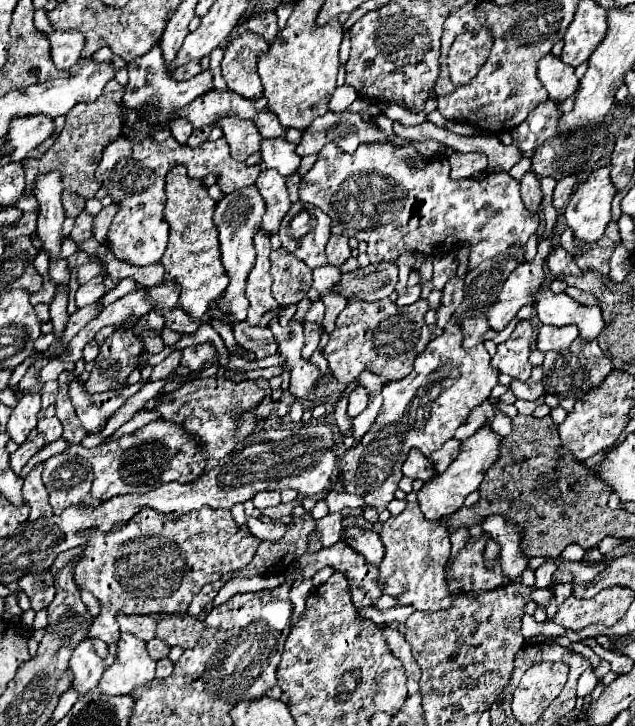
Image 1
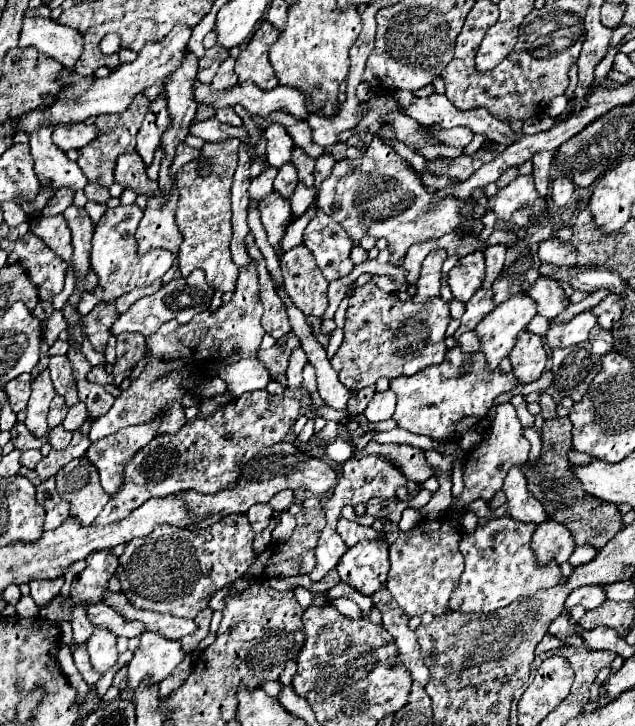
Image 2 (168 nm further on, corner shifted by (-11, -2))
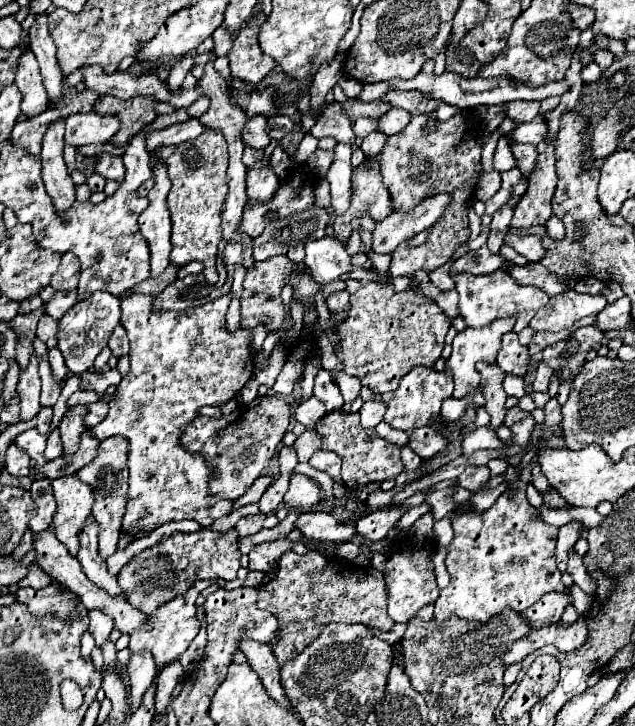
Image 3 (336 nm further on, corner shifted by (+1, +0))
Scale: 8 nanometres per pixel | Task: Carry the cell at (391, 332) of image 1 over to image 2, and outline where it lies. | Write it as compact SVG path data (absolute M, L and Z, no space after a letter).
M366 283L354 289L350 297L344 339L330 363L351 392L374 385L378 377L396 379L400 375L414 375L444 359L448 321L448 303L442 297L432 297L428 303L416 307L412 301L400 301L380 291L374 283Z

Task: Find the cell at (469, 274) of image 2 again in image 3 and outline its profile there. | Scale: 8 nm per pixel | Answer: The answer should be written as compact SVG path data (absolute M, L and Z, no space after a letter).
M482 245L478 251L466 253L464 257L456 259L450 269L450 275L454 277L456 273L472 273L472 275L492 273L496 269L502 269L504 265L506 265L506 259L502 255L494 255L486 245Z

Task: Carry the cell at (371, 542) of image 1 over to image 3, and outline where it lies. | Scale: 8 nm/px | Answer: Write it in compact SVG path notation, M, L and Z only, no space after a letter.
M326 511L302 513L294 521L294 529L298 529L304 537L314 539L314 541L344 541L356 533L356 529L336 521Z

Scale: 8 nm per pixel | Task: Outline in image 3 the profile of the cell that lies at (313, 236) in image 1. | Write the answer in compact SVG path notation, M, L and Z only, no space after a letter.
M334 237L310 241L306 245L304 263L312 269L312 279L320 285L342 279L342 277L348 279L354 269L344 245Z

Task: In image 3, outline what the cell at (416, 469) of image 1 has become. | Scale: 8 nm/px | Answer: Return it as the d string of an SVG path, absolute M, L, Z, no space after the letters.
M326 413L318 421L316 431L322 437L320 449L334 451L342 457L342 479L348 485L348 489L356 489L356 485L366 485L372 481L396 479L396 475L404 471L404 465L400 461L400 448L380 438L374 429L362 429L358 413Z

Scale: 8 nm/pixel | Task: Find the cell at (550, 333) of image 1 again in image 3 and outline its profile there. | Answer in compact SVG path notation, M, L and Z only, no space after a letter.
M566 291L562 295L556 295L540 309L534 319L530 321L530 327L534 331L562 331L572 327L578 319L586 315L596 315L606 307L604 295L580 295L576 291Z

